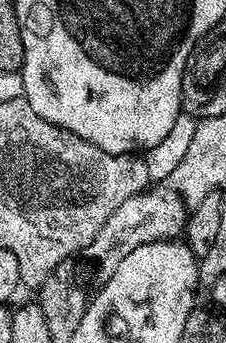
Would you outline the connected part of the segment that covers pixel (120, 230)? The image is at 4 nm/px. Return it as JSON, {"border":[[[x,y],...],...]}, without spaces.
{"border":[[[145,190],[139,196],[126,198],[126,202],[122,202],[122,206],[118,206],[118,210],[114,210],[114,214],[110,214],[110,218],[106,218],[102,230],[98,230],[98,234],[94,234],[90,253],[92,252],[93,258],[96,259],[96,268],[100,271],[99,279],[101,281],[109,280],[114,274],[114,270],[118,270],[118,262],[122,262],[122,258],[126,258],[126,254],[138,250],[138,246],[167,240],[173,234],[185,231],[189,209],[184,201],[172,194],[159,196],[158,193],[152,191]]]}

